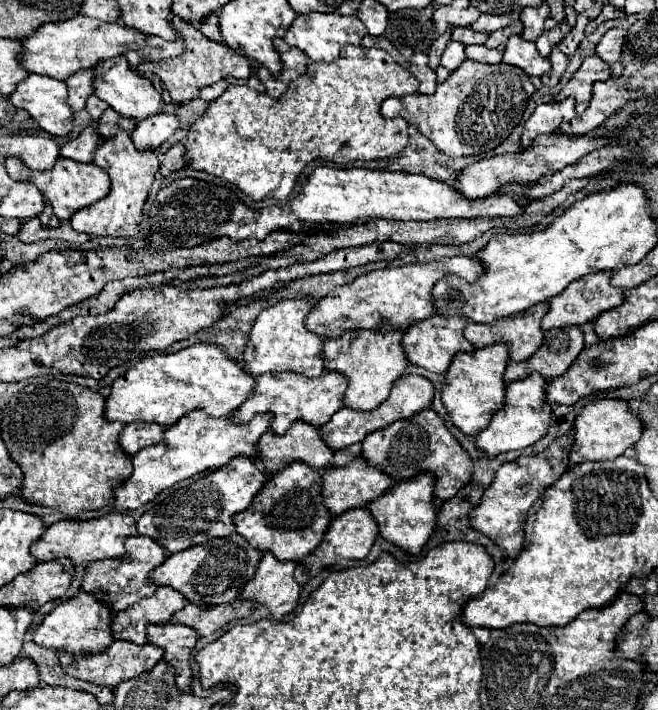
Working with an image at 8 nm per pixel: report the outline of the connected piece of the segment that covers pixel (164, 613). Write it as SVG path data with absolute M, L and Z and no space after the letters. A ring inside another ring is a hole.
M158 586L158 590L126 610L118 612L112 620L112 634L118 640L126 640L143 645L146 640L146 628L150 624L164 624L170 622L172 614L184 608L188 600L180 596L170 586Z

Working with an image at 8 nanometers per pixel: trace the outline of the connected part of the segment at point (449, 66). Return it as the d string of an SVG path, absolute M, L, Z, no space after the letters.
M450 42L442 54L442 62L440 66L436 68L436 74L438 74L438 82L444 82L464 60L466 60L466 52L464 52L464 44L462 42Z

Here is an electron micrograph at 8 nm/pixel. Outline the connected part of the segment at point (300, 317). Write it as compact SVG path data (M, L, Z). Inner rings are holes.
M312 296L306 298L284 298L274 306L262 310L250 330L250 342L246 344L242 366L248 374L260 376L264 372L300 372L304 376L316 378L324 372L324 356L322 346L324 338L306 328L304 320L312 312L316 300Z

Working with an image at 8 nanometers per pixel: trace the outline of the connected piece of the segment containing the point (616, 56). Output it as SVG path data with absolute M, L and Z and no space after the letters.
M610 28L602 40L596 46L596 54L612 68L612 78L622 74L620 68L620 50L622 50L622 42L624 42L624 30L622 28Z

